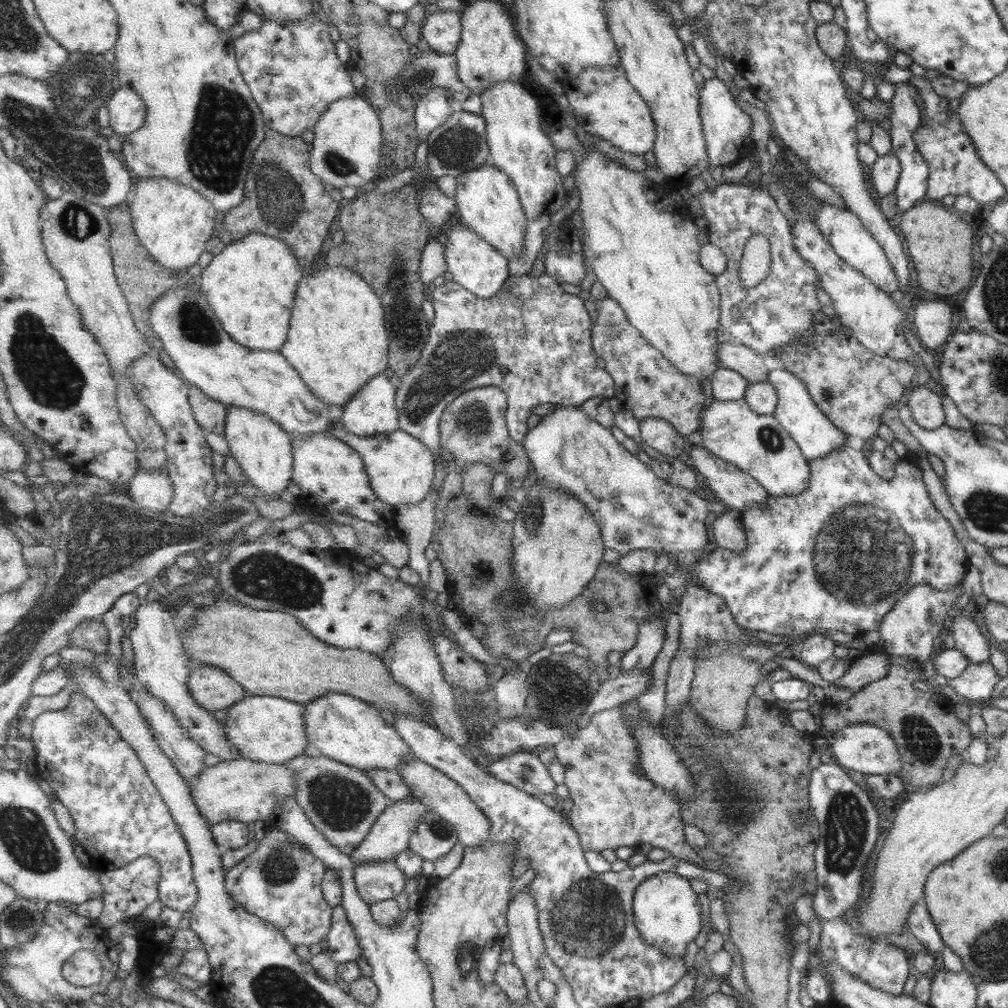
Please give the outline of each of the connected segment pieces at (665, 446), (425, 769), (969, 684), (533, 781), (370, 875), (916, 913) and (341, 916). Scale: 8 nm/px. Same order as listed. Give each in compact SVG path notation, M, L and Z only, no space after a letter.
M649 418L641 421L645 442L668 457L677 457L686 450L686 435L669 420Z
M415 755L411 756L403 768L398 768L404 782L412 790L413 794L423 800L423 804L429 806L430 810L436 811L440 816L449 820L458 829L460 841L466 847L478 846L490 838L493 824L490 817L483 808L474 802L470 793L457 780L449 774L442 772L442 769L428 764Z
M990 662L970 663L960 676L945 681L966 700L986 701L992 696L994 686L1002 679Z
M538 751L506 755L486 769L494 776L535 796L554 794L558 786L548 766L538 757Z
M397 860L386 863L359 863L357 885L368 904L396 898L406 890L409 879Z
M922 899L910 909L906 924L927 952L933 955L940 954L945 944Z
M335 907L332 932L327 936L328 954L336 963L354 962L363 956L357 930L349 919L346 907Z

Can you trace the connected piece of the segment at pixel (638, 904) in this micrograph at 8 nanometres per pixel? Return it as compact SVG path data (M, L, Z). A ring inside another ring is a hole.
M672 871L661 872L643 882L635 896L635 912L637 925L645 939L665 954L674 958L686 957L690 942L700 932L700 900L696 900L696 892L690 888L690 879Z

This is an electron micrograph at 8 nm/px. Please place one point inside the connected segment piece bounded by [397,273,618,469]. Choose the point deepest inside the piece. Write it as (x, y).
(535, 340)

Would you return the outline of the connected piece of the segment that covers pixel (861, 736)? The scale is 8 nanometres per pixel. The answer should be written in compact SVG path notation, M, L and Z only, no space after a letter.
M869 723L851 725L834 731L829 735L829 741L829 759L841 767L864 774L896 774L899 776L902 761L898 747L889 732L882 730L882 728Z

